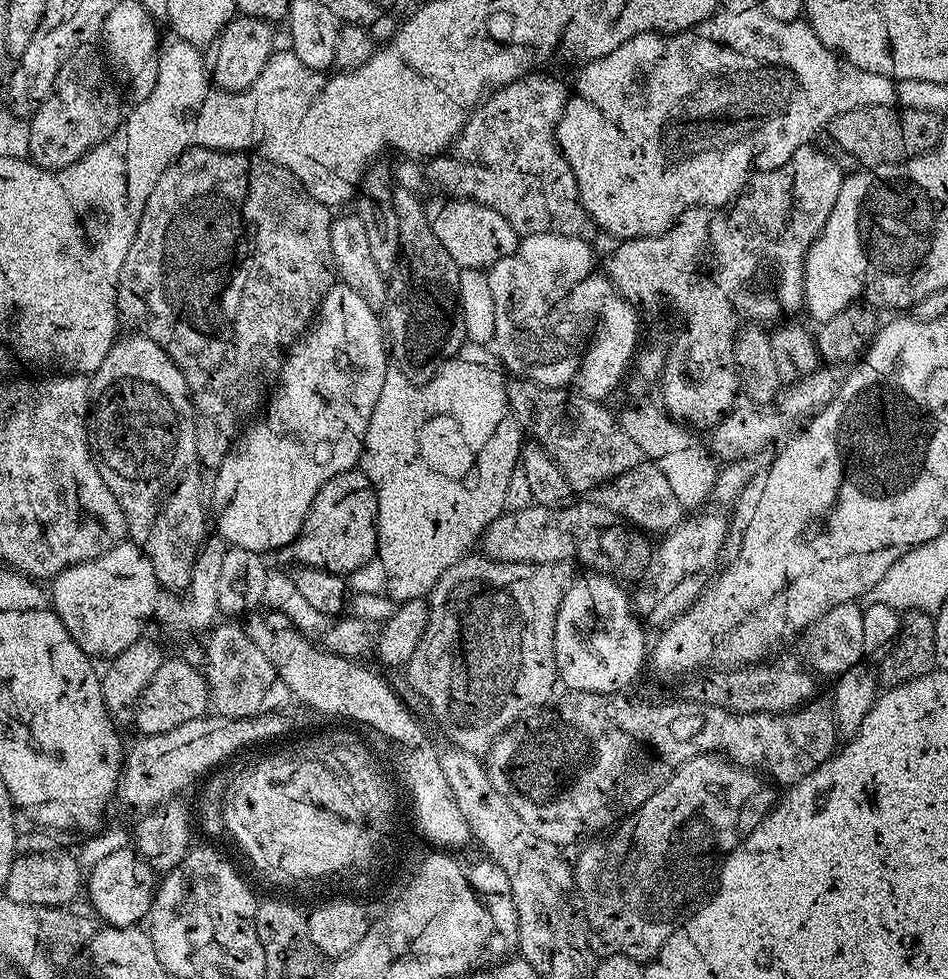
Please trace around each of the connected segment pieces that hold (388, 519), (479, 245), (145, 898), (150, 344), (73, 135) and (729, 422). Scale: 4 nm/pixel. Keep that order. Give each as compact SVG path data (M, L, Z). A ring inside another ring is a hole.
M471 342L465 343L464 347L458 350L458 354L454 354L454 358L447 360L436 371L434 378L430 378L425 384L412 384L396 367L389 367L386 382L382 382L382 394L378 394L378 402L374 402L374 414L370 414L370 426L366 430L364 439L364 453L360 455L359 463L359 467L366 474L376 495L376 555L370 562L361 566L360 571L351 573L351 591L385 596L397 602L427 597L438 582L438 578L442 578L442 574L446 574L450 566L454 566L462 559L471 549L468 548L471 544L473 547L479 541L484 531L490 526L490 522L497 520L503 512L527 508L532 495L526 486L524 470L520 466L522 447L520 436L522 437L522 429L508 408L506 376L498 367L498 357L491 347Z
M467 198L440 199L444 200L429 199L426 204L430 230L434 230L434 238L442 242L446 254L450 254L460 268L487 270L516 249L518 234L498 210L490 210L490 206L482 206Z
M131 847L109 854L97 865L87 869L86 896L92 903L91 911L100 919L119 928L139 925L152 909L152 897L158 887L158 876L152 873L147 859Z
M139 334L131 335L121 335L117 339L116 345L110 350L110 354L106 354L106 359L102 362L102 366L98 366L98 370L91 373L88 382L88 418L86 421L88 449L92 455L93 462L96 463L96 469L102 478L102 482L106 486L110 486L110 494L114 494L114 498L122 510L127 539L136 544L138 550L142 550L142 554L146 554L150 566L154 566L157 585L165 593L184 594L189 589L195 556L206 539L206 532L204 532L204 500L200 497L202 469L198 458L198 446L196 445L196 421L195 412L192 409L192 396L188 392L185 379L182 378L182 370L178 370L178 366L175 361L168 357L166 350L162 350L162 346L158 346L158 342L154 342L150 338Z
M95 43L83 44L81 48L74 50L74 54L70 54L70 58L66 58L62 70L58 70L54 90L41 102L40 107L30 117L28 156L32 163L37 164L39 168L65 168L78 162L78 158L85 156L91 148L106 142L106 138L110 138L116 132L117 126L122 123L121 93L110 75L105 53L96 47Z
M820 366L816 371L804 376L799 380L781 387L780 395L772 406L737 406L711 429L712 444L710 440L710 451L717 461L731 462L746 460L755 457L755 452L760 452L776 436L776 431L784 424L784 416L788 420L796 420L799 416L811 417L814 413L831 403L836 396L836 389L842 383L837 369L832 366ZM777 408L780 412L775 412Z

